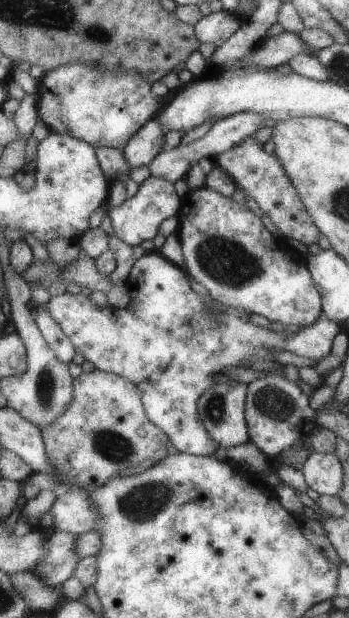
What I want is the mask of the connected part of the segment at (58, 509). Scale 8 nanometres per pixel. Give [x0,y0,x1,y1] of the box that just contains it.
[49,488,98,536]

